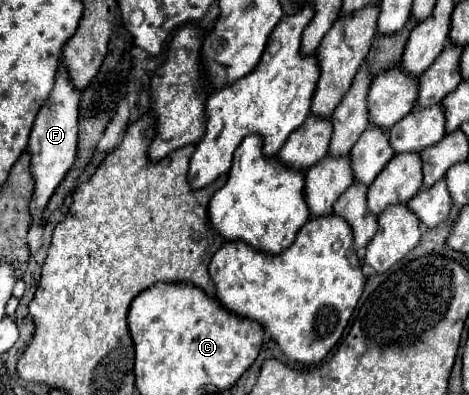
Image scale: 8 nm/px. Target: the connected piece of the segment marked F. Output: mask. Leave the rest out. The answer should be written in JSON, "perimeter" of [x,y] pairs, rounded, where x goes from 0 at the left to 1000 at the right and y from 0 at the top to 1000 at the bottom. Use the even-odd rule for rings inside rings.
{"perimeter":[[[128,170],[119,190],[119,210],[111,225],[111,241],[102,261],[94,261],[90,281],[81,286],[68,337],[64,337],[64,362],[60,362],[60,387],[64,387],[64,438],[72,448],[72,489],[60,519],[64,534],[64,575],[90,570],[90,539],[94,524],[102,519],[102,504],[111,499],[115,478],[124,463],[136,453],[145,428],[158,413],[162,397],[162,342],[166,342],[166,251],[171,235],[154,220],[154,210],[141,195],[136,170]]]}

